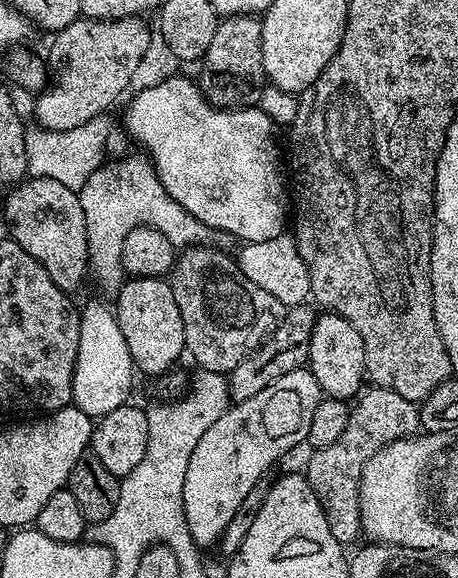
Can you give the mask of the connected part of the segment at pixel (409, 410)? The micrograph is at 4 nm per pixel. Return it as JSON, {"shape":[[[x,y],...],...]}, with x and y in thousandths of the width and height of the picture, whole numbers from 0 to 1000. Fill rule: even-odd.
{"shape":[[[803,670],[762,706],[755,746],[747,746],[738,766],[721,766],[721,773],[703,773],[679,785],[683,791],[672,798],[668,824],[677,843],[686,843],[686,856],[694,856],[694,870],[703,870],[721,919],[729,919],[729,933],[738,933],[742,943],[766,945],[766,936],[790,929],[786,830],[799,801],[825,787],[834,773],[860,766],[871,756],[897,756],[917,740],[910,696],[878,690],[878,683],[849,673]]]}

